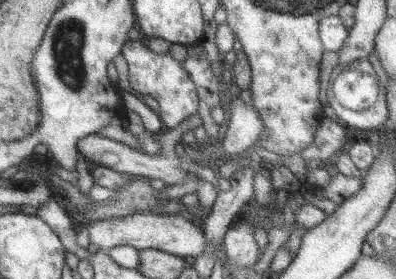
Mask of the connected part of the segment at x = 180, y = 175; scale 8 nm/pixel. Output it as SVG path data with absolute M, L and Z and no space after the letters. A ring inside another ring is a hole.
M166 129L160 134L157 134L157 137L159 137L159 143L161 145L161 153L157 154L157 156L143 154L143 152L137 149L130 148L121 142L104 138L99 134L86 135L83 139L80 139L80 142L77 143L76 150L90 161L95 162L99 166L111 168L111 170L115 170L115 172L133 175L134 177L141 176L162 180L169 186L182 184L190 174L179 168L179 158L181 157L178 156L176 152L176 146L179 142L178 130Z

